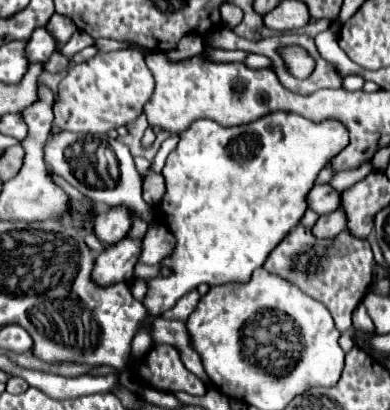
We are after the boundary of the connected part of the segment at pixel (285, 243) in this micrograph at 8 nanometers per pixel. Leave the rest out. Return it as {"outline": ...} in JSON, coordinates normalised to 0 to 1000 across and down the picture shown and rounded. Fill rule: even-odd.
{"outline":[[[762,551],[705,600],[705,610],[685,624],[674,654],[756,688],[782,717],[828,737],[854,766],[864,805],[885,810],[900,800],[900,766],[936,722],[951,688],[956,615],[941,585],[910,580],[890,561],[879,561],[859,580],[813,585],[792,556]]]}

